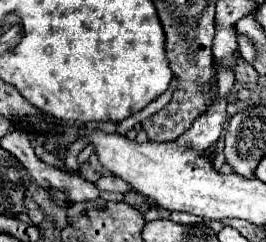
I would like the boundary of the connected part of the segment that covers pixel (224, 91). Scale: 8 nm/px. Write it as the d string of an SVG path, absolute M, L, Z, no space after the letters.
M215 64L215 72L217 72L215 74L217 76L217 84L219 84L219 94L215 98L215 102L217 102L219 98L223 98L223 96L227 96L231 92L233 82L235 82L235 74L229 68L221 68L219 64Z

